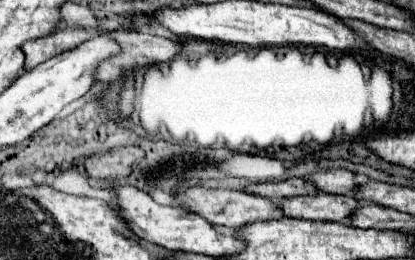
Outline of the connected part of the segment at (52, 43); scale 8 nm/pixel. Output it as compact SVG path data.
M60 30L44 40L26 42L26 46L22 46L26 54L26 70L32 70L40 62L52 58L62 50L68 50L70 46L78 46L78 42L84 42L86 38L92 38L92 34L84 30Z

